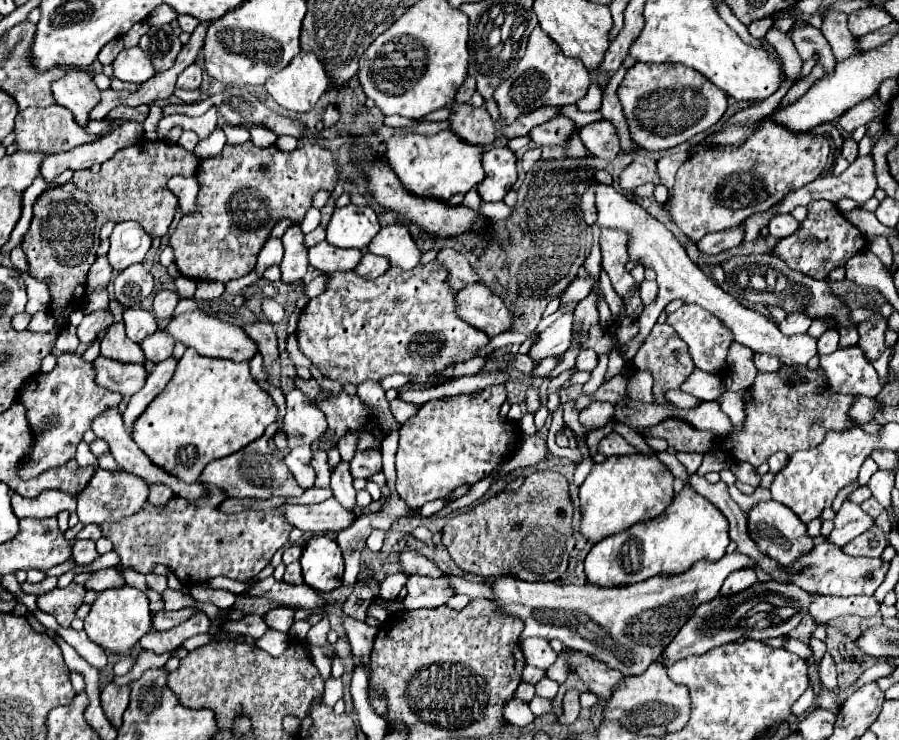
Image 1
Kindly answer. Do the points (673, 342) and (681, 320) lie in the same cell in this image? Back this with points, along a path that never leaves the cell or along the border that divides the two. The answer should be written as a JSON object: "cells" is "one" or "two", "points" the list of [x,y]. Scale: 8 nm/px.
{"cells":"two","points":[[666,323],[671,325],[676,330],[676,333],[688,344],[696,371]]}

